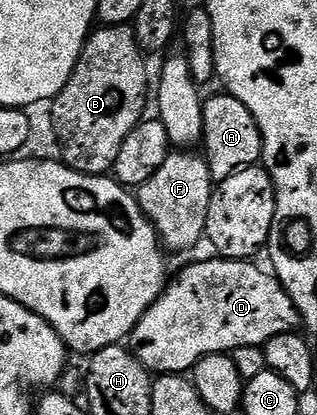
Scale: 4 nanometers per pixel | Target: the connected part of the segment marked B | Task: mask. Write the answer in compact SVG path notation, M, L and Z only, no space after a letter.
M109 24L106 26L99 26L92 31L91 35L87 38L87 45L83 47L83 53L79 55L77 66L73 70L73 74L69 78L69 82L65 87L59 91L58 96L55 97L51 108L51 120L55 123L55 136L59 139L59 144L63 147L63 156L61 155L62 163L66 164L68 168L77 170L86 176L102 176L110 173L114 169L117 162L117 154L121 151L121 142L125 142L125 138L129 138L131 131L145 119L143 112L149 108L149 88L147 92L147 64L145 61L145 54L137 46L137 38L135 37L135 29L131 24Z

